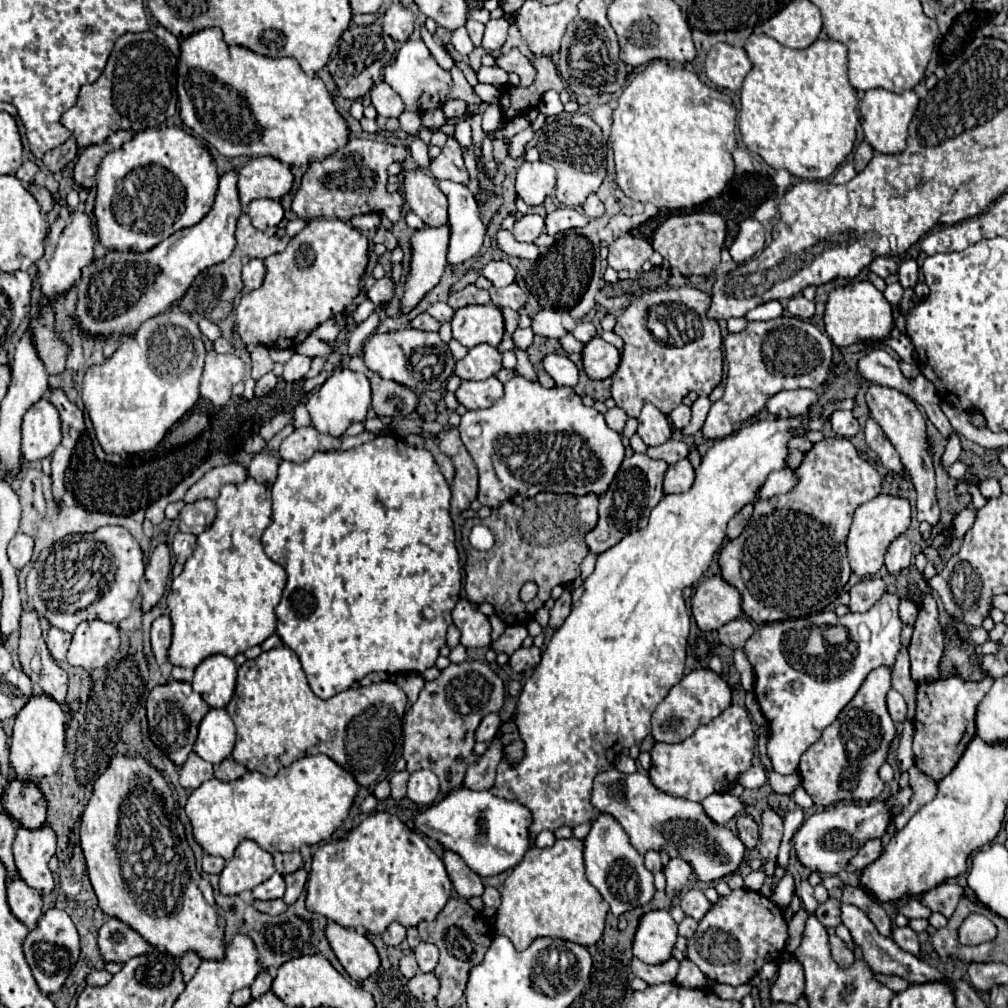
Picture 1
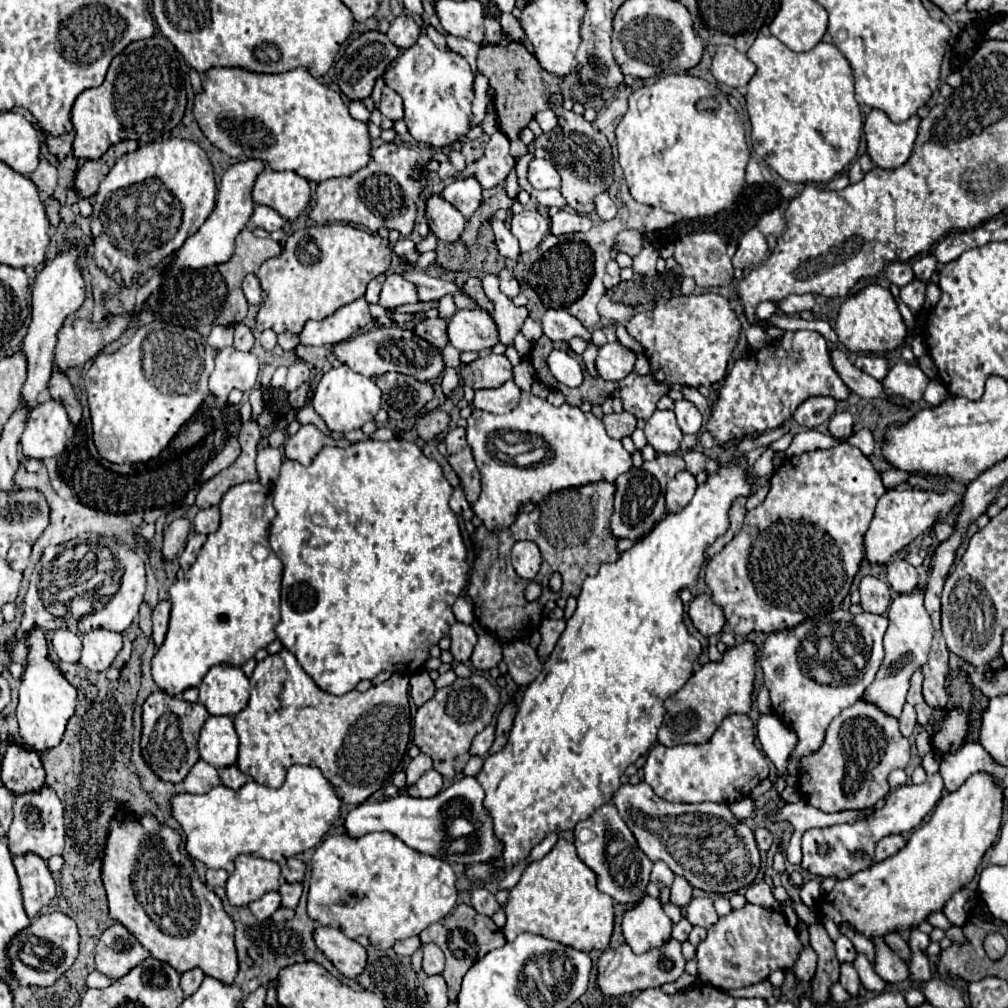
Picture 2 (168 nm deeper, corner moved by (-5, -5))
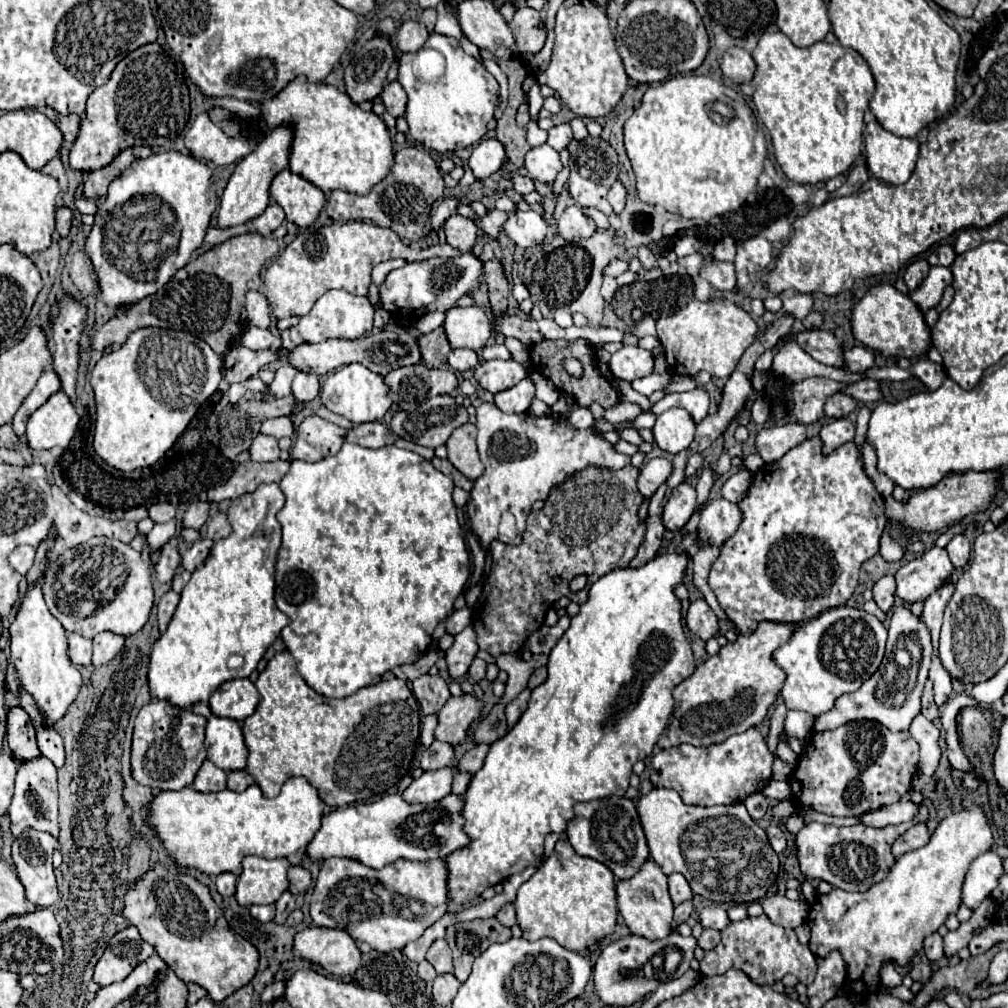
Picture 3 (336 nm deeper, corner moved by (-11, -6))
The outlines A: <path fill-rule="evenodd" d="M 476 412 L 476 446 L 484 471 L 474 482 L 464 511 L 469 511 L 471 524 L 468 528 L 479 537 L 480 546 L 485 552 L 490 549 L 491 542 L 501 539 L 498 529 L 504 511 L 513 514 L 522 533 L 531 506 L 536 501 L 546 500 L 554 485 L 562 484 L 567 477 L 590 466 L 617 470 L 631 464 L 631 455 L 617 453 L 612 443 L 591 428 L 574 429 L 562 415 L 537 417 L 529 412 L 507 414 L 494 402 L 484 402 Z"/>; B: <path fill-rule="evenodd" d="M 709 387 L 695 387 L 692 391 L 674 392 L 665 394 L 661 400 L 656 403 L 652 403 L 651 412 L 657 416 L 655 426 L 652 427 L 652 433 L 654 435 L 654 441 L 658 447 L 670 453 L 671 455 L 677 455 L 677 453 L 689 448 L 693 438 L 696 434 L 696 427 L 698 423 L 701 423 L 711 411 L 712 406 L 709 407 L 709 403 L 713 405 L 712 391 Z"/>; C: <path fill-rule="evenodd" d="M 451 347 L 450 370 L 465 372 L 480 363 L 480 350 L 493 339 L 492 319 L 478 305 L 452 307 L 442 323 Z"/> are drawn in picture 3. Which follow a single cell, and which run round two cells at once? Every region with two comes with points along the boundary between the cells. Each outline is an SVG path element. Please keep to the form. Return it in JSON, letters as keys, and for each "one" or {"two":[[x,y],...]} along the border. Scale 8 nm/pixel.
{"A":"one","B":{"two":[[657,416],[668,408],[682,407],[696,424]]},"C":{"two":[[452,350],[458,347],[466,347],[479,352]]}}

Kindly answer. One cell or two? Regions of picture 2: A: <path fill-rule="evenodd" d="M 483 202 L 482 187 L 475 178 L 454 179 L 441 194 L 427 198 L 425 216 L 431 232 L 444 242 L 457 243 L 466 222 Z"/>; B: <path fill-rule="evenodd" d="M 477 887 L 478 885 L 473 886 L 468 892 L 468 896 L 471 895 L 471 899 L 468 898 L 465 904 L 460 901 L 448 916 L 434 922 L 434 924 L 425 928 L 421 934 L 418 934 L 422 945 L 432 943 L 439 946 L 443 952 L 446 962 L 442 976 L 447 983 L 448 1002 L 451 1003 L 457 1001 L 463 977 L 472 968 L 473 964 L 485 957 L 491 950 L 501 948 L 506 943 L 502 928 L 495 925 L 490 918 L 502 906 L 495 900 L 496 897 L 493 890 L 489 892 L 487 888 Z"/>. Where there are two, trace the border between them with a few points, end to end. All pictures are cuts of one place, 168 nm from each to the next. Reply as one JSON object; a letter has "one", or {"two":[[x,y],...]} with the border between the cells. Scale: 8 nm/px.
{"A":{"two":[[439,195],[446,199],[466,221]]},"B":{"two":[[468,900],[480,913],[489,916]]}}

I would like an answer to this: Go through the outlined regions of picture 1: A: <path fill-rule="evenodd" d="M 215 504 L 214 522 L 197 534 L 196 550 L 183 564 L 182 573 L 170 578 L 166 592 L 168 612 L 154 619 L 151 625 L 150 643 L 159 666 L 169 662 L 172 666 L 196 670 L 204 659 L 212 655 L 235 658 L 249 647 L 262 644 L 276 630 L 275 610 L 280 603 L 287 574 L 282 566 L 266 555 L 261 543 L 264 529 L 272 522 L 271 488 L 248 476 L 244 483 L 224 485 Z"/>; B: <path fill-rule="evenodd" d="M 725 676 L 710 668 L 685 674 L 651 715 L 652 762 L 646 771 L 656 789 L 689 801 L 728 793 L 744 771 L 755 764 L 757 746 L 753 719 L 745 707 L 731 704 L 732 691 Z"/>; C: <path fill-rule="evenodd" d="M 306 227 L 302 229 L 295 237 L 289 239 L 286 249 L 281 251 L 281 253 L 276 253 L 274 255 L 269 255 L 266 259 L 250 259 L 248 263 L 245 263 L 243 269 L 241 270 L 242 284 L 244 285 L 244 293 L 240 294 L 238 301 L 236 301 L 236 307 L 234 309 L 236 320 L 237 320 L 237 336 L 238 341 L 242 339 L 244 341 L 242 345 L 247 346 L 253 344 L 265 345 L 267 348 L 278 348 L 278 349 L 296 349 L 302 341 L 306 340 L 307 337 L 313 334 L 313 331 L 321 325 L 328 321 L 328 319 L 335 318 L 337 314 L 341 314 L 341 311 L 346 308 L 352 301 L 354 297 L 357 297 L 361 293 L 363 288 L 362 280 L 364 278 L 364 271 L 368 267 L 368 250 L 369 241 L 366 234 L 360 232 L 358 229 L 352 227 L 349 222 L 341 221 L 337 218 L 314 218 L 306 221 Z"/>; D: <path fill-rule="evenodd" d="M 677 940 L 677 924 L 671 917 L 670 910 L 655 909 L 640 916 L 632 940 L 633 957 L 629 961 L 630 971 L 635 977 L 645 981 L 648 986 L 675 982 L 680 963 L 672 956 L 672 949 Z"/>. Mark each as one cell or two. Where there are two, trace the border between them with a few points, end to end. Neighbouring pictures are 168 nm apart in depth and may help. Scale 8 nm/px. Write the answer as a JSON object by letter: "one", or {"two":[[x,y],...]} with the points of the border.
{"A":{"two":[[168,612],[171,622],[171,640],[166,653],[168,661]]},"B":{"two":[[730,703],[713,718],[706,723],[702,723],[689,736],[678,742],[652,741]]},"C":{"two":[[264,260],[262,282],[258,287],[244,292]]},"D":{"two":[[633,956],[649,963],[662,962],[671,956]]}}

